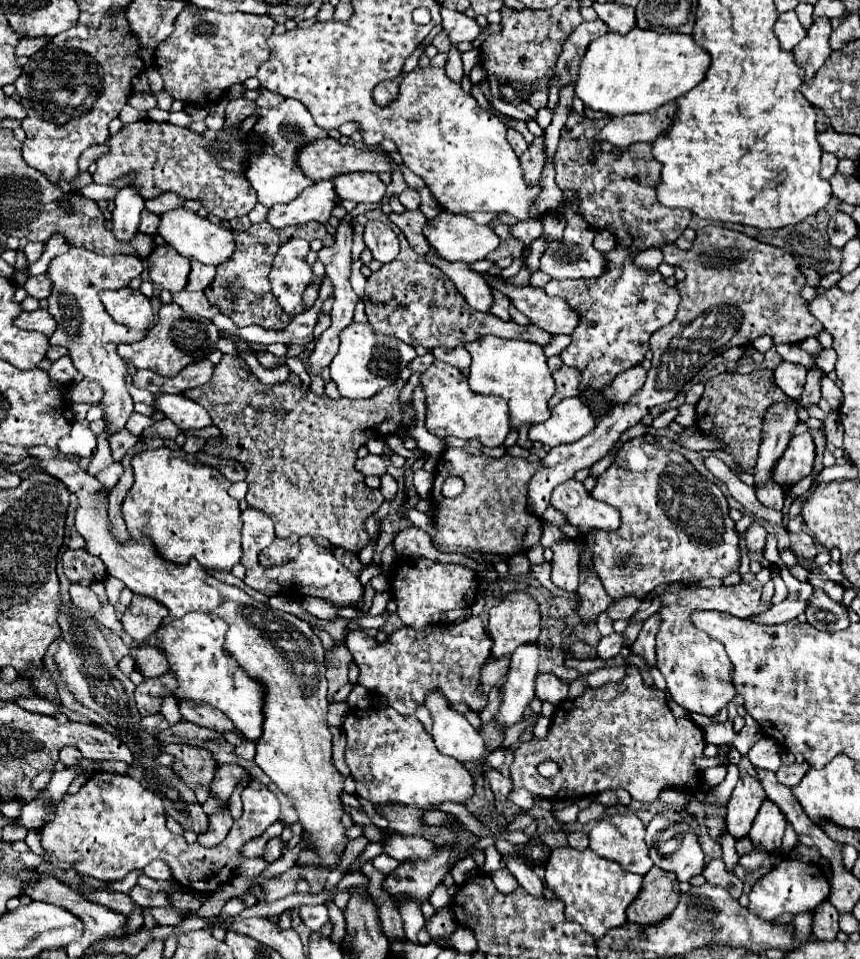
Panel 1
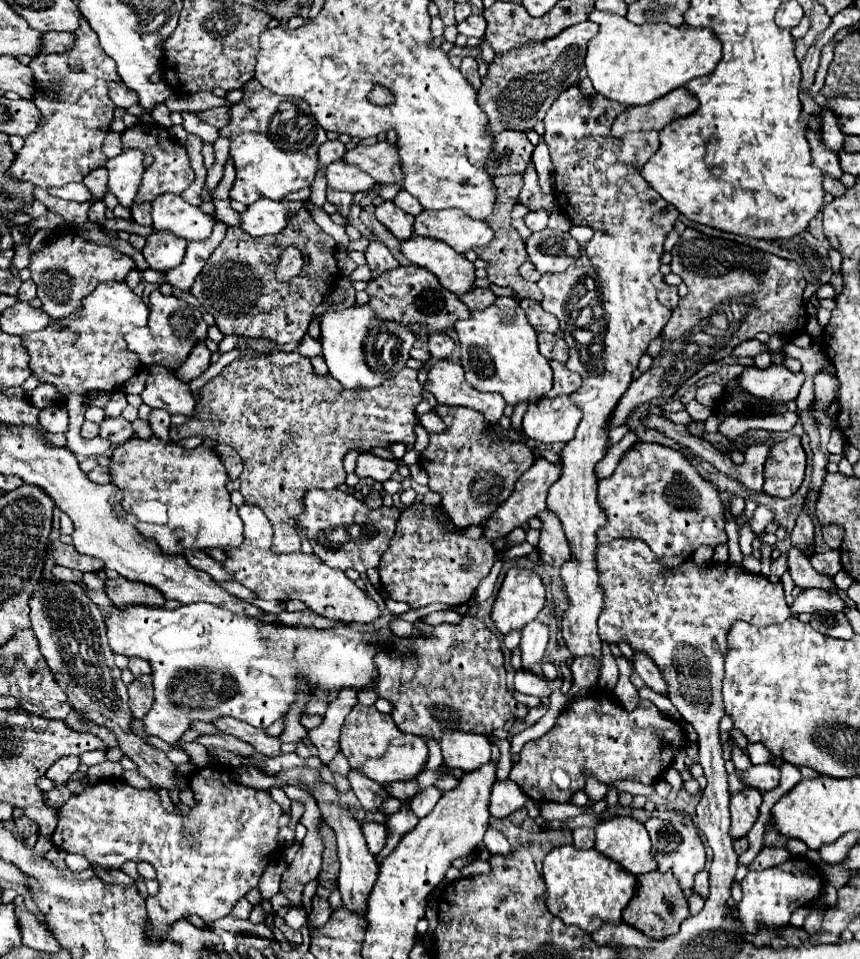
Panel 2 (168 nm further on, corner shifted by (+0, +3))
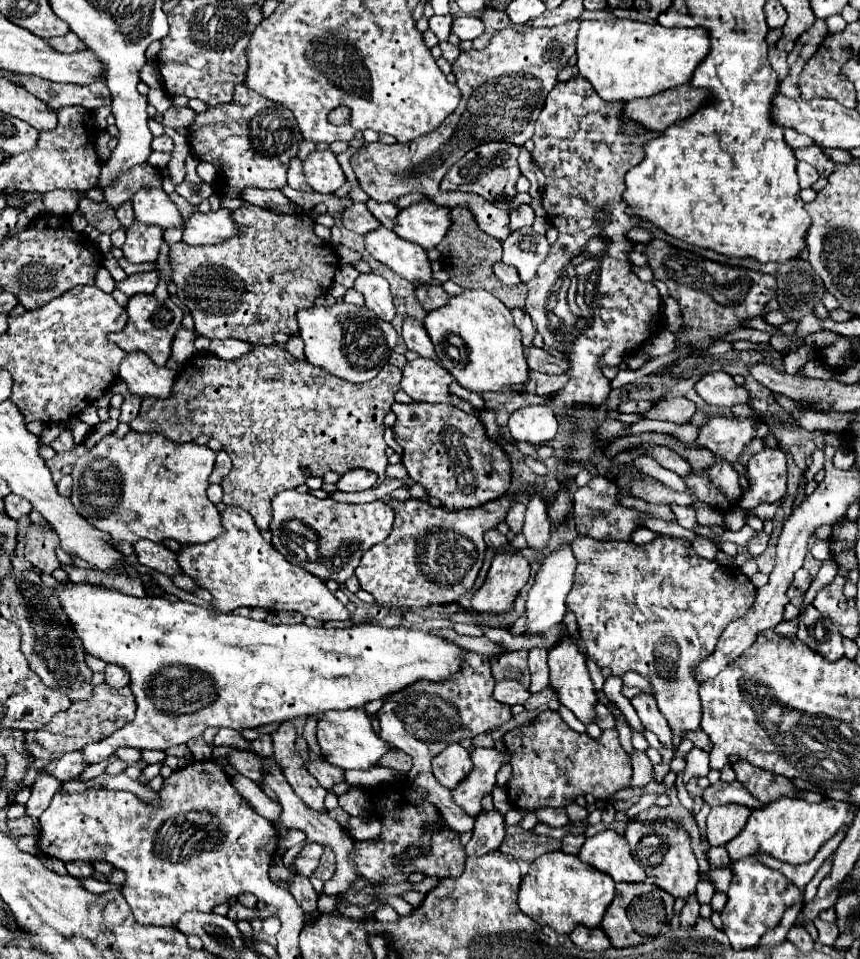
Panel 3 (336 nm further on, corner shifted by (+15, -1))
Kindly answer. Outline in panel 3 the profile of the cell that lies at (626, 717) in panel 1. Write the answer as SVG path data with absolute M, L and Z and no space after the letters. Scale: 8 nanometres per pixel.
M545 710L531 724L507 732L503 736L503 742L507 750L513 754L511 756L513 774L507 784L509 786L507 796L515 808L523 808L523 810L565 808L567 804L575 802L577 796L585 796L585 794L593 794L595 800L609 800L617 790L627 788L631 782L631 762L619 744L617 730L605 730L599 740L593 740L587 734L579 734L571 730L557 712Z

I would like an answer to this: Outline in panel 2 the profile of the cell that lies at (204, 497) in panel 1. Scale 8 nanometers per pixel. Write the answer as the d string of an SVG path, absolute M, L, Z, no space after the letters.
M156 436L148 440L132 438L114 450L110 470L112 482L124 492L122 508L126 510L126 520L136 524L142 534L148 534L152 540L156 540L164 552L182 554L184 550L192 548L220 548L226 552L242 544L242 520L238 516L238 508L230 502L230 494L226 490L226 482L230 478L212 448L201 444L194 450L188 450L174 442L162 442Z

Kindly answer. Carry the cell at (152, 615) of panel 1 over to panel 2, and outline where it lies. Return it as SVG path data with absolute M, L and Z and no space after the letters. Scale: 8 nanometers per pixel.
M122 576L106 582L106 594L118 608L130 608L130 606L136 606L136 604L164 606L164 602L166 602L164 596L156 588L152 588L148 584L130 582Z

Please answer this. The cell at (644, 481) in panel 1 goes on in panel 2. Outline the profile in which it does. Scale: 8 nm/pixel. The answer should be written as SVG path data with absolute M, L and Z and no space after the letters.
M638 442L634 448L630 448L622 456L616 472L610 478L598 482L598 500L608 514L608 524L600 528L598 542L604 544L610 542L610 538L624 536L640 538L650 546L650 550L656 554L656 562L660 562L660 566L664 568L676 568L680 562L692 558L698 546L716 548L728 542L728 534L724 530L726 508L718 488L712 482L704 480L682 452L662 444Z

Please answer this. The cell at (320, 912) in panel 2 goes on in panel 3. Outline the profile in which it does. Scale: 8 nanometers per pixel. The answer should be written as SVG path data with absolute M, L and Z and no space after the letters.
M297 874L297 878L291 882L289 892L293 894L293 898L297 900L297 904L305 910L305 912L313 912L317 908L317 892L313 890L311 882L307 876Z

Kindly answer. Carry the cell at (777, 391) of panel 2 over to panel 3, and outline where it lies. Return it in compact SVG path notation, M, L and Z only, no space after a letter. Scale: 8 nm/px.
M711 372L701 376L695 384L695 390L707 404L725 410L735 404L747 404L751 398L749 392L743 386L737 386L733 382L733 376L729 376L727 372Z

